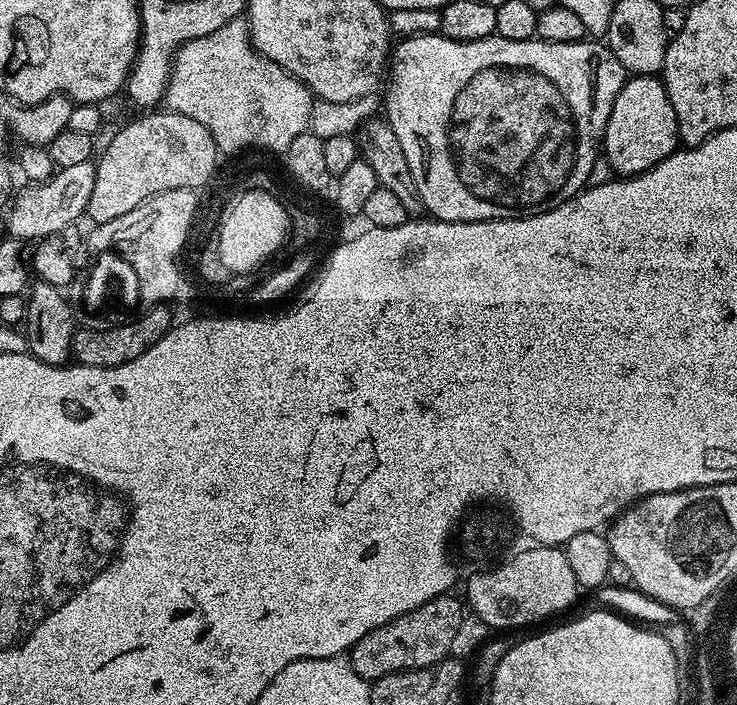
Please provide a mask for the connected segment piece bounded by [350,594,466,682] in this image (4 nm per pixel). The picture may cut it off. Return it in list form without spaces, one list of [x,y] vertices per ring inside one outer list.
[[[445,594],[443,596],[436,596],[430,602],[426,602],[422,606],[418,608],[418,610],[414,610],[413,612],[407,612],[406,614],[399,616],[398,618],[392,620],[389,624],[384,624],[378,630],[372,630],[370,634],[366,634],[366,638],[362,638],[360,641],[355,644],[352,649],[350,649],[350,659],[352,661],[352,665],[354,666],[354,670],[358,673],[359,676],[362,677],[363,680],[367,680],[369,682],[375,682],[377,680],[381,680],[383,676],[388,674],[394,674],[395,672],[410,672],[418,668],[432,668],[438,662],[442,662],[443,660],[449,659],[453,655],[452,647],[456,644],[456,639],[460,636],[460,627],[464,624],[464,612],[466,616],[466,608],[463,603],[460,604],[455,600],[455,595]]]

